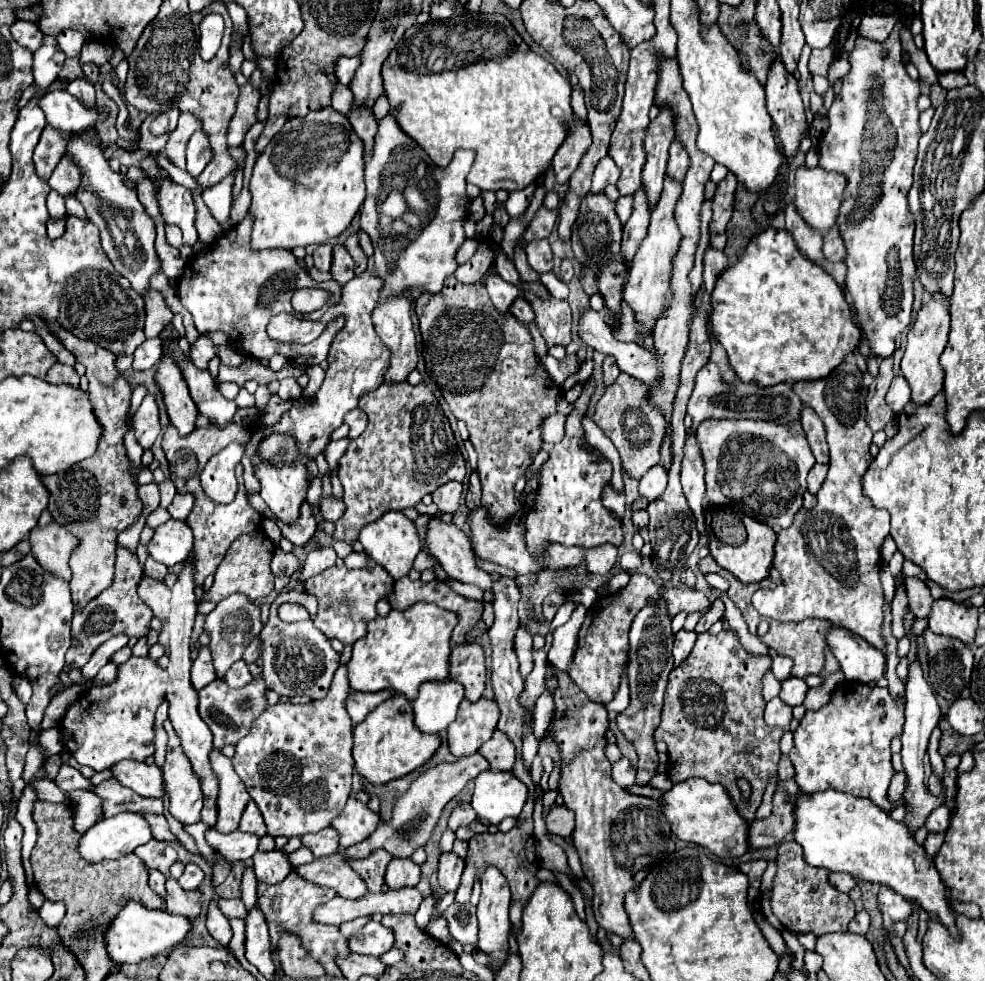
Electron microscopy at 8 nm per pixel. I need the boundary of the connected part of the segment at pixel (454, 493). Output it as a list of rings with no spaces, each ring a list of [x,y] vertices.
[[[450,481],[448,485],[442,485],[432,493],[434,503],[438,505],[440,513],[454,513],[460,505],[460,493],[462,493],[462,483]]]

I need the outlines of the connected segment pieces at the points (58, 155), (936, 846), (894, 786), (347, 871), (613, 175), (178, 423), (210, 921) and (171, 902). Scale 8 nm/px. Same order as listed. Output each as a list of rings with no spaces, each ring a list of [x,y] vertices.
[[[46,127],[34,151],[34,165],[36,165],[38,177],[48,181],[58,161],[62,159],[62,155],[64,155],[64,133],[52,131]]]
[[[928,833],[924,843],[925,851],[932,857],[935,856],[944,842],[944,833]]]
[[[900,771],[898,773],[898,777],[894,777],[892,779],[892,783],[890,783],[890,799],[892,801],[898,801],[900,799],[900,793],[904,793],[904,785],[906,785],[906,777],[904,777],[904,773]]]
[[[332,853],[324,859],[314,859],[308,865],[300,865],[296,871],[306,881],[320,887],[330,887],[344,899],[360,899],[368,893],[362,877],[348,865],[348,861],[340,853]]]
[[[606,155],[596,165],[596,171],[594,171],[594,177],[592,177],[592,193],[602,193],[608,183],[616,185],[618,177],[620,177],[620,169],[616,167],[614,159],[610,155]]]
[[[162,351],[162,359],[158,363],[158,371],[154,375],[162,397],[164,397],[164,405],[166,405],[166,413],[170,423],[180,431],[180,435],[190,433],[196,425],[196,405],[190,397],[188,385],[182,377],[180,367],[176,365],[176,361],[168,355],[168,351]]]
[[[210,901],[208,905],[208,913],[206,913],[206,929],[208,933],[220,941],[224,947],[230,943],[230,937],[232,937],[232,931],[230,931],[230,925],[228,925],[228,919],[222,915],[222,911],[218,909],[216,901]]]
[[[168,879],[166,881],[166,903],[168,903],[168,913],[176,913],[176,915],[184,915],[184,917],[192,917],[200,913],[200,891],[188,891],[182,893],[180,885],[176,879]]]

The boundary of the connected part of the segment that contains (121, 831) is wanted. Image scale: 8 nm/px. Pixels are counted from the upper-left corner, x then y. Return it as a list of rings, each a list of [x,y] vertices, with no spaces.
[[[120,813],[94,823],[78,843],[78,853],[86,863],[118,859],[150,841],[148,823],[140,813]]]

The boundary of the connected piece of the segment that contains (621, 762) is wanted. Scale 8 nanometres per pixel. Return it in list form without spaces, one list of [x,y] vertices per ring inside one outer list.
[[[620,757],[620,759],[612,765],[612,779],[614,779],[614,783],[618,783],[620,787],[630,787],[630,785],[634,785],[634,777],[636,777],[636,771],[634,771],[632,763],[630,763],[626,757]]]

